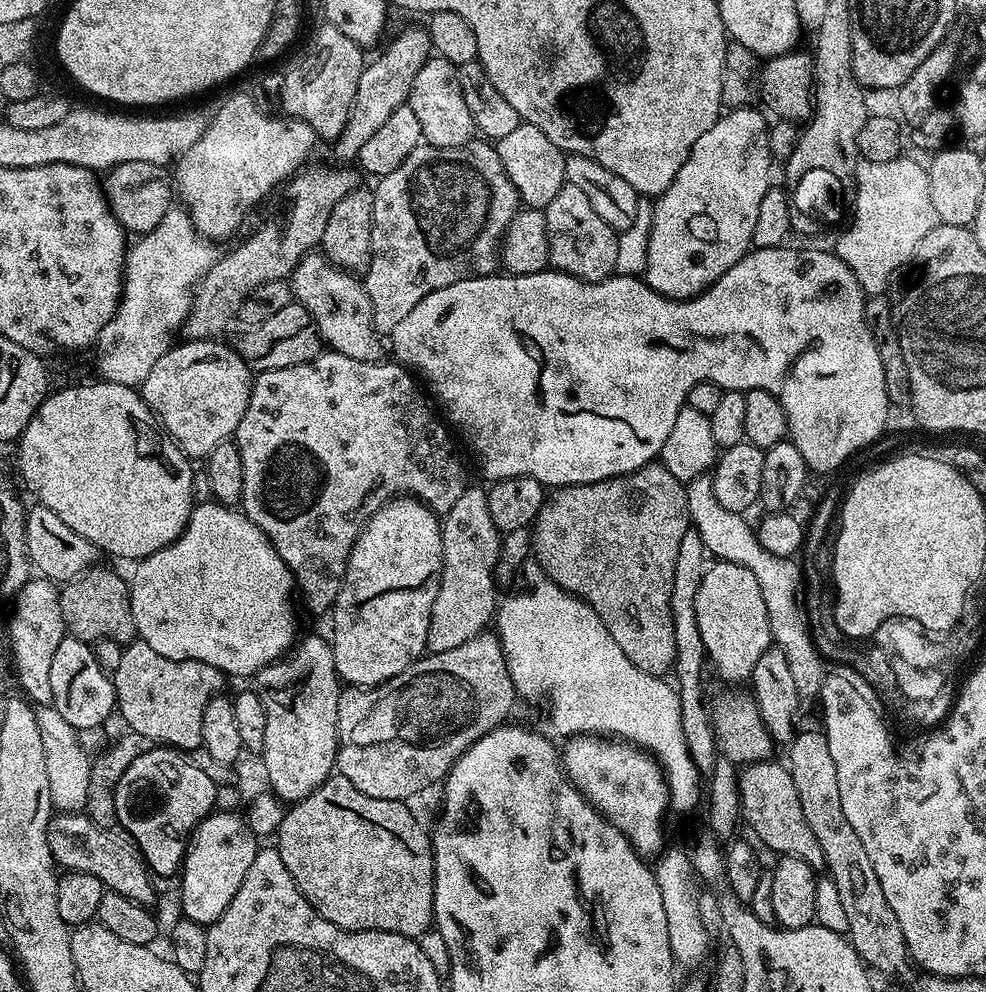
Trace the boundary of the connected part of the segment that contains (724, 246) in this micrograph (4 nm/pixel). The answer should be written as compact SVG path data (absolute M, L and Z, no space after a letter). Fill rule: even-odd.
M733 107L718 117L714 126L710 126L710 130L706 130L706 134L694 142L674 182L670 182L661 196L655 197L652 229L648 232L646 264L642 276L654 291L672 300L689 300L691 296L699 296L752 248L758 206L773 183L772 164L774 165L772 147L768 141L769 117L759 107L752 107Z

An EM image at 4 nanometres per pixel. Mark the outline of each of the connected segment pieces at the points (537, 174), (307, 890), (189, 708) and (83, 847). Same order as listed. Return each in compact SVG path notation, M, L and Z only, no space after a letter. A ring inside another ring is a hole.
M521 122L518 130L506 134L506 138L495 141L494 147L506 174L516 187L516 193L527 207L543 210L550 202L554 202L554 194L558 194L558 190L562 190L566 182L564 178L566 153L558 146L554 146L554 142L550 142L550 138L546 138L546 134L538 130L538 126Z
M333 774L322 786L318 786L318 790L314 790L314 794L295 801L285 811L279 831L274 836L274 847L279 852L282 862L286 862L286 870L290 870L290 878L294 878L298 890L308 899L310 906L314 906L318 915L334 922L334 926L345 928L347 932L393 932L418 938L433 927L434 880L432 875L436 867L432 861L432 837L429 829L424 829L416 821L415 814L408 807L409 805L402 800L370 798L370 794L362 794L362 790L355 788L344 776Z
M139 638L132 641L130 644L123 645L120 657L116 660L116 669L111 669L110 675L112 677L112 685L116 691L116 712L121 716L126 723L129 724L131 731L137 736L142 738L150 738L153 745L167 746L177 750L188 750L184 748L197 748L201 747L202 740L202 714L206 709L206 704L210 702L213 696L221 691L220 688L226 681L225 673L219 672L214 666L210 666L206 662L198 662L197 660L171 660L170 658L162 658L162 654L158 654L158 650L150 650L150 646L146 646L146 642Z
M61 812L53 815L48 823L48 845L52 856L61 869L82 874L94 874L104 884L105 889L117 892L134 902L152 906L156 900L154 877L148 870L143 856L136 851L131 843L123 844L115 840L99 824L95 824L87 814L79 812Z

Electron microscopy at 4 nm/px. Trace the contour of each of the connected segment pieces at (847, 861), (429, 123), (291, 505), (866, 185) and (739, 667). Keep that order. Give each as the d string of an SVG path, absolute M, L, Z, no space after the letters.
M822 730L797 731L786 751L786 767L794 778L794 787L798 789L802 814L806 814L806 823L810 830L814 830L818 846L822 846L824 868L838 890L838 898L842 898L842 910L846 910L847 939L851 940L852 948L869 969L877 968L884 976L902 975L910 968L906 938L902 938L902 926L898 926L898 918L894 918L894 910L890 910L886 894L882 894L882 882L878 882L878 874L874 874L866 849L862 842L858 842L854 826L846 822L842 798L838 794L838 774L834 774L834 758L830 758L826 734Z
M435 54L429 56L414 78L407 103L418 118L420 135L425 144L439 148L462 146L477 135L474 118L470 118L470 109L466 106L466 98L462 98L457 65L446 62L446 58Z
M324 350L308 364L259 373L252 381L252 393L248 399L246 414L242 414L236 427L234 443L242 458L242 498L240 499L242 511L264 531L268 543L274 546L282 562L292 571L295 587L304 595L305 606L316 616L332 611L332 604L336 601L338 590L344 583L344 572L348 569L348 555L354 542L360 537L362 527L360 519L365 515L364 507L371 502L375 492L377 501L380 502L387 502L407 494L417 500L423 500L433 512L443 514L450 510L450 506L454 506L454 502L458 502L466 487L464 464L460 461L459 454L452 452L453 433L449 425L439 415L436 417L432 413L432 408L428 405L429 397L427 395L424 397L420 393L419 386L416 385L417 377L395 359L384 359L359 360L346 358L346 354Z
M901 154L897 160L890 162L870 162L861 159L854 169L854 204L856 213L852 216L852 225L836 240L834 251L846 266L858 278L860 289L868 296L878 296L887 293L888 279L899 270L903 264L911 261L914 250L926 234L935 228L938 221L934 202L930 202L930 182L928 170L923 163L911 160L908 154Z
M725 560L709 563L704 569L702 586L698 586L698 594L694 598L694 610L698 618L698 634L702 634L704 650L711 667L713 664L717 674L732 683L729 685L739 685L736 684L739 680L751 681L754 662L758 662L764 651L774 644L770 618L766 614L766 598L762 598L758 578L754 578L754 574L746 566L738 566Z

